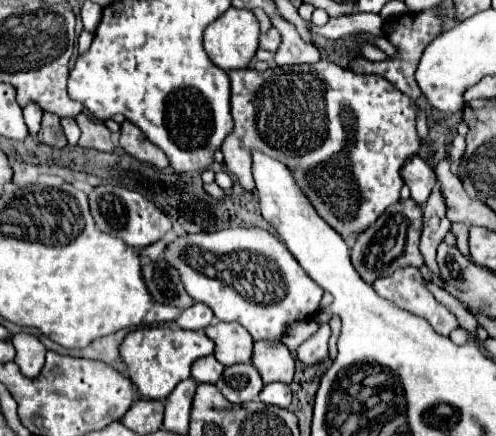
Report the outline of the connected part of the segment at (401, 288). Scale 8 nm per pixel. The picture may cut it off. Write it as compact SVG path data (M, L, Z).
M400 268L392 276L376 280L372 286L382 298L398 308L428 320L440 336L450 336L452 330L460 328L456 316L428 292L426 280L418 268Z

